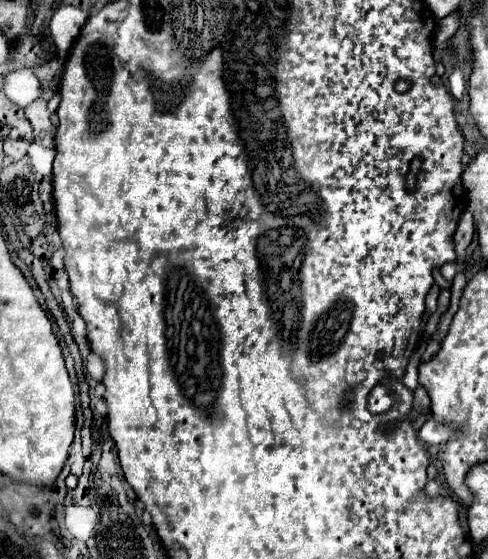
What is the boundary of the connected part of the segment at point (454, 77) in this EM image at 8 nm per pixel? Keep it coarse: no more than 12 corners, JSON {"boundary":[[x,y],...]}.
{"boundary":[[458,67],[450,75],[450,93],[462,99],[466,89],[464,75]]}

